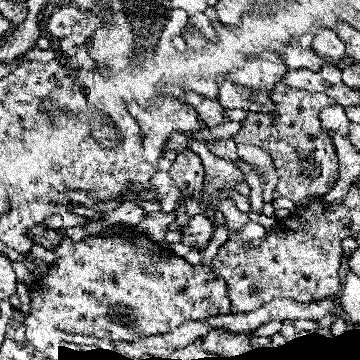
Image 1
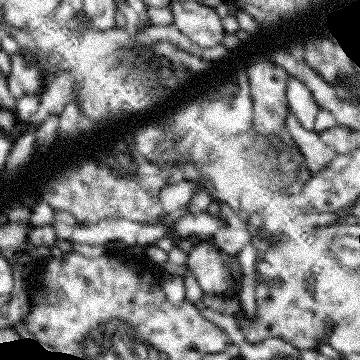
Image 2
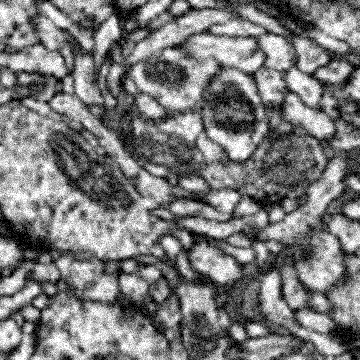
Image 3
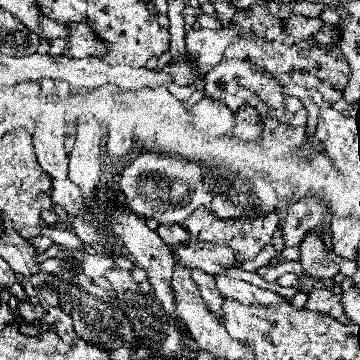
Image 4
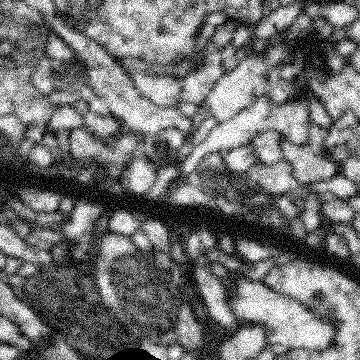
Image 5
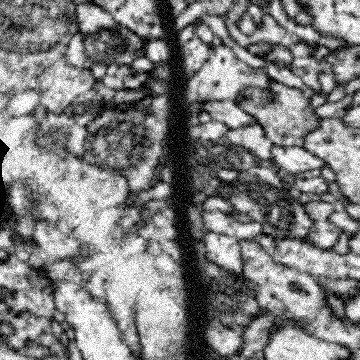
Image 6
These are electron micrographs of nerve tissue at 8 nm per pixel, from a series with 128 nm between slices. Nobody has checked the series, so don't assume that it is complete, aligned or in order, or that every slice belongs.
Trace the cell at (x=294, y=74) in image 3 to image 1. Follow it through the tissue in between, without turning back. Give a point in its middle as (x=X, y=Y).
(x=334, y=118)

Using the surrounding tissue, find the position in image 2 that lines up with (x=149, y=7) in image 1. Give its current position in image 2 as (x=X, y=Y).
(x=159, y=36)

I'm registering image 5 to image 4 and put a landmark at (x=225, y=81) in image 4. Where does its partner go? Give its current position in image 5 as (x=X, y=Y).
(x=272, y=106)

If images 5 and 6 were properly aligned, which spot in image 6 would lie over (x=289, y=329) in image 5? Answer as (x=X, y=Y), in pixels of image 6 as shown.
(x=260, y=337)

